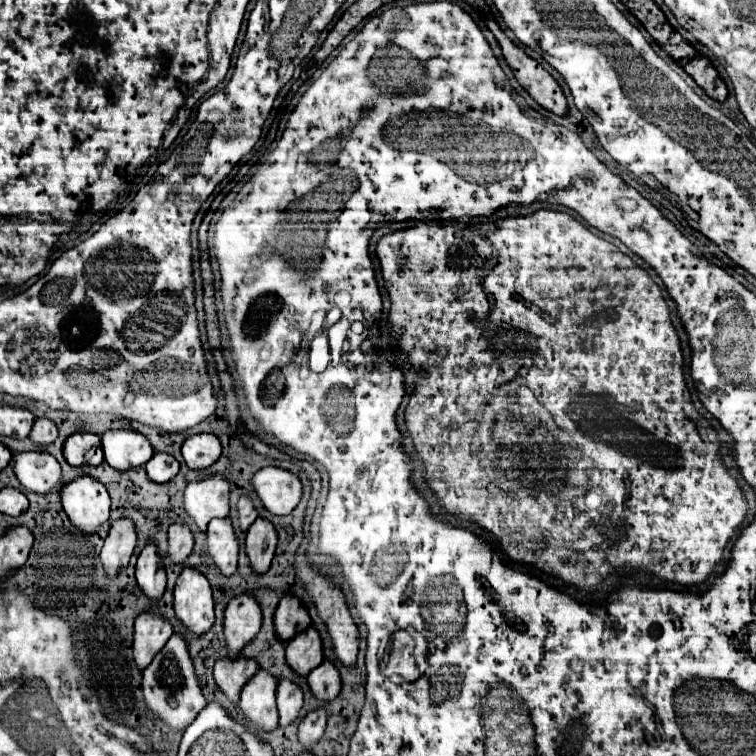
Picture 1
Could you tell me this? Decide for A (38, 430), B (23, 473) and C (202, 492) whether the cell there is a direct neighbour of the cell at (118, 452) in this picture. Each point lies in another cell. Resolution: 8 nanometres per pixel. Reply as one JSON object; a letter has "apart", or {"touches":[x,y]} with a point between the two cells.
{"A":"apart","B":"apart","C":"apart"}

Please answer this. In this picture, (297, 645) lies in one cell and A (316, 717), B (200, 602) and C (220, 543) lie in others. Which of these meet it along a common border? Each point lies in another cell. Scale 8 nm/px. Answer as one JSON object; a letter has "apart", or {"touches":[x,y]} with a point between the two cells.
{"A":"apart","B":"apart","C":"apart"}

